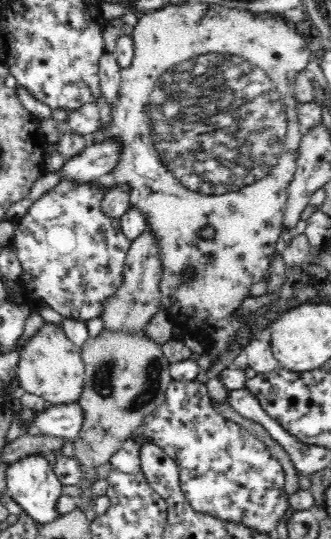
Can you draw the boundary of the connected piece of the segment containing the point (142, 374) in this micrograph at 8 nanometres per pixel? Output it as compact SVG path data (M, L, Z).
M103 329L89 346L83 346L81 352L85 372L76 403L83 413L83 428L77 438L70 440L68 454L79 461L81 480L76 486L85 494L98 480L97 467L107 463L146 417L163 404L167 387L174 378L170 375L171 364L165 360L162 347L145 336Z

